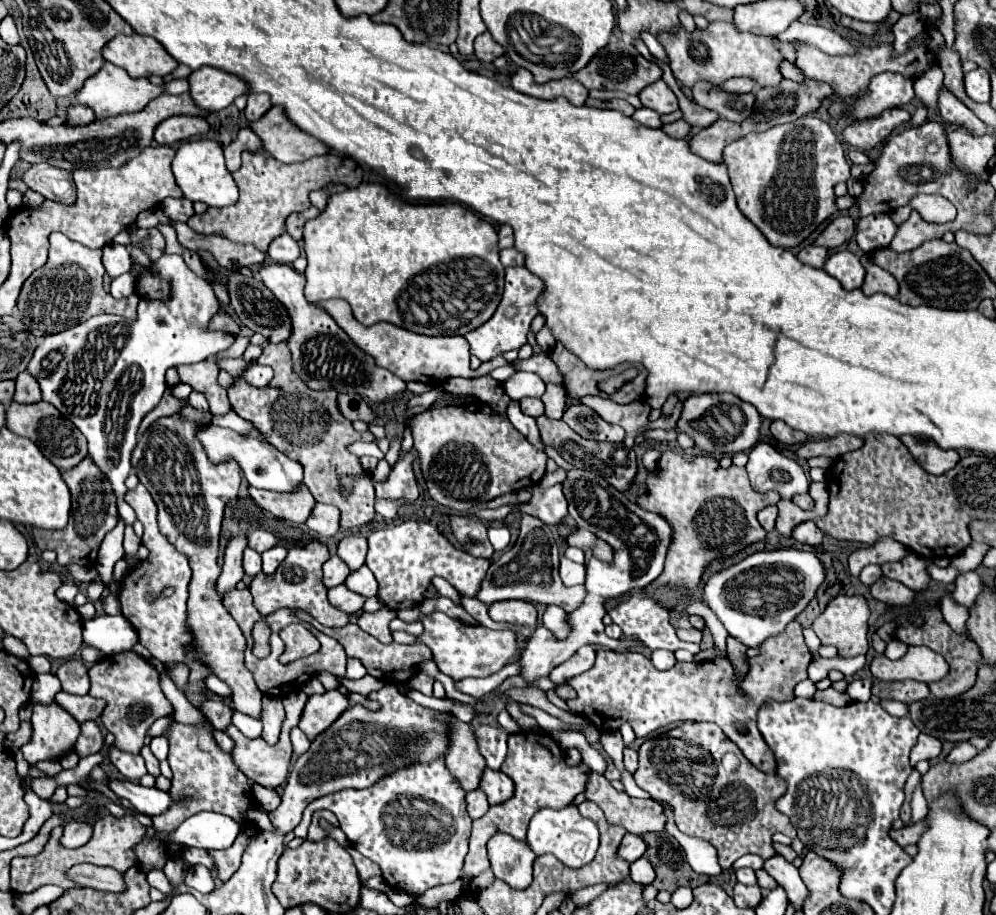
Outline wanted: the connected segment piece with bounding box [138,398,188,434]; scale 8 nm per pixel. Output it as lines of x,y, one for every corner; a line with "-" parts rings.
162,398
159,404
143,418
138,432
143,434
157,419
176,414
187,404
188,400

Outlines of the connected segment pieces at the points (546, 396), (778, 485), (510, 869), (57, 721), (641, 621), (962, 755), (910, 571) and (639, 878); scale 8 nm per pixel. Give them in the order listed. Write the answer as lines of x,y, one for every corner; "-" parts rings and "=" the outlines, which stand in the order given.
547,383
547,391
543,393
541,401
545,403
545,415
551,419
561,419
567,403
567,393
561,385
=
757,443
749,451
747,473
753,489
759,493
777,491
783,499
791,499
797,493
809,491
801,465
767,443
=
497,833
489,839
487,843
489,849
489,861
491,861
491,869
495,873
497,879
509,883
513,889
527,889
531,879
533,879
533,851
529,849
529,845
525,845
525,841
517,841
515,837
509,837
505,833
=
55,701
49,705
31,705
33,715
33,737
21,747
27,763
35,765
45,759
61,759
79,737
79,723
61,709
=
639,589
633,591
633,593
629,593
629,599
619,601
619,603
609,611
609,615
611,615
613,623
621,627
623,635
627,635
627,637
637,637
637,639
643,641
651,651
655,651
655,649
667,649
667,651
687,649
687,651
690,651
692,654
697,654
701,650
700,645
693,645
693,643
681,641
681,639
675,635
675,629
673,629
673,625
671,625
669,613
667,613
667,607
665,607
661,601
649,597
647,593
641,593
=
957,743
955,747
953,747
953,751
949,753
949,757
947,757
947,761
949,763
963,763
963,761
969,761
971,757
975,757
979,751
971,745
971,743
=
909,553
901,561
895,561
895,563
883,563
881,571
885,577
899,581
913,591
927,587
929,579
931,579
925,571
925,559
917,557
915,553
=
641,857
637,861
631,863
631,881
639,883
639,885
651,885
655,881
655,871
651,867
651,863
647,861
647,857

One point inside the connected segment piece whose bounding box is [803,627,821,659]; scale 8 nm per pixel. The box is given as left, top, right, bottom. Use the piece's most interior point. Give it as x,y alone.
811,639

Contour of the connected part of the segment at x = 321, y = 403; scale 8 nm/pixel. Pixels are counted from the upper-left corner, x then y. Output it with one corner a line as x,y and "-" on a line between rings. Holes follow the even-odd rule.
267,343
261,357
257,359
259,365
269,365
275,371
275,377
265,389
255,389
247,381
241,381
241,373
249,367
249,363
243,357
237,359
217,359
219,369
229,371
237,381
227,389
229,391
229,403
233,411
253,423
253,427
265,435
265,439
289,455
291,459
297,459
305,469
305,485
319,503
331,503
341,511
339,525
343,529
349,527
361,527
369,523
375,517
375,489
369,477
365,477
365,469
359,463
359,457
349,453
349,445
355,441
375,441
375,435
369,431
355,431
351,421
341,415
337,409
337,391
311,391
301,377
293,371
291,353
285,343
-
345,475
355,477
355,487
349,495
341,495
341,483
339,479

